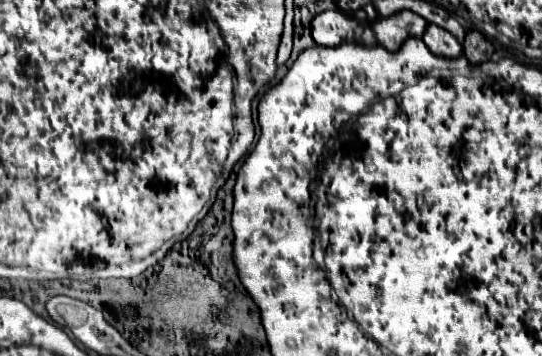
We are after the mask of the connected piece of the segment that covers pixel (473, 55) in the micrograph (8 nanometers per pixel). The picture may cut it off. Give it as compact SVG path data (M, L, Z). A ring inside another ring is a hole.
M467 31L465 41L463 41L463 55L473 65L489 61L493 55L493 43L479 31Z

